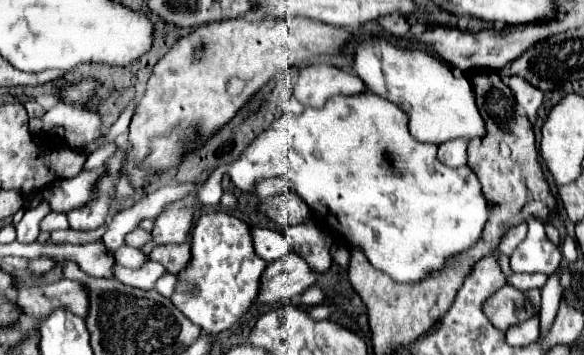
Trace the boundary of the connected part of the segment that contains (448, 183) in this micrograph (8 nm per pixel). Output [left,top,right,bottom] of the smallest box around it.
[224,91,488,283]

